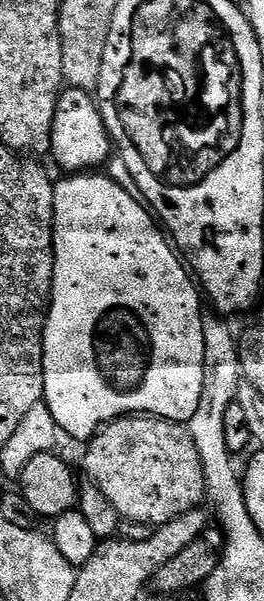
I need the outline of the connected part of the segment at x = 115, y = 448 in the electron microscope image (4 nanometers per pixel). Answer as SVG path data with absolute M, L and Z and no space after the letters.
M148 415L118 417L106 423L84 449L88 480L94 481L103 495L111 499L115 511L119 511L124 520L147 523L154 527L165 525L171 519L182 517L187 511L198 508L206 500L203 465L184 424Z

